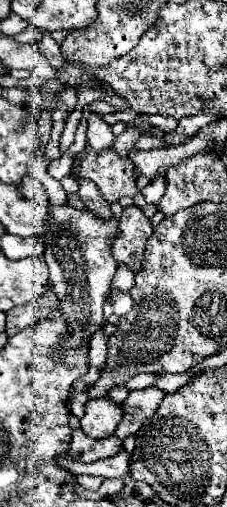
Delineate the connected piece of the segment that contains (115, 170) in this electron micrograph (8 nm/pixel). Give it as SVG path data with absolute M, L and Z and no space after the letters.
M87 146L79 156L73 158L71 176L75 180L93 180L101 196L111 204L123 196L133 198L135 194L139 194L133 168L135 166L131 158L119 156L113 148L107 148L97 154Z

